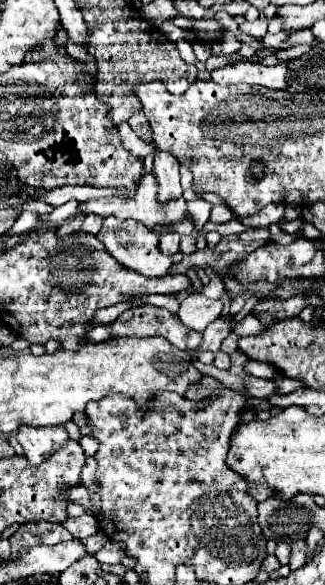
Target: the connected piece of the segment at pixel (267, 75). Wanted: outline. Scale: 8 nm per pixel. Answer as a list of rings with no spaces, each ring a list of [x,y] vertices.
[[[240,62],[212,70],[212,80],[222,86],[250,84],[250,86],[266,86],[266,88],[282,90],[288,84],[288,68],[284,64],[262,66],[262,64]]]

